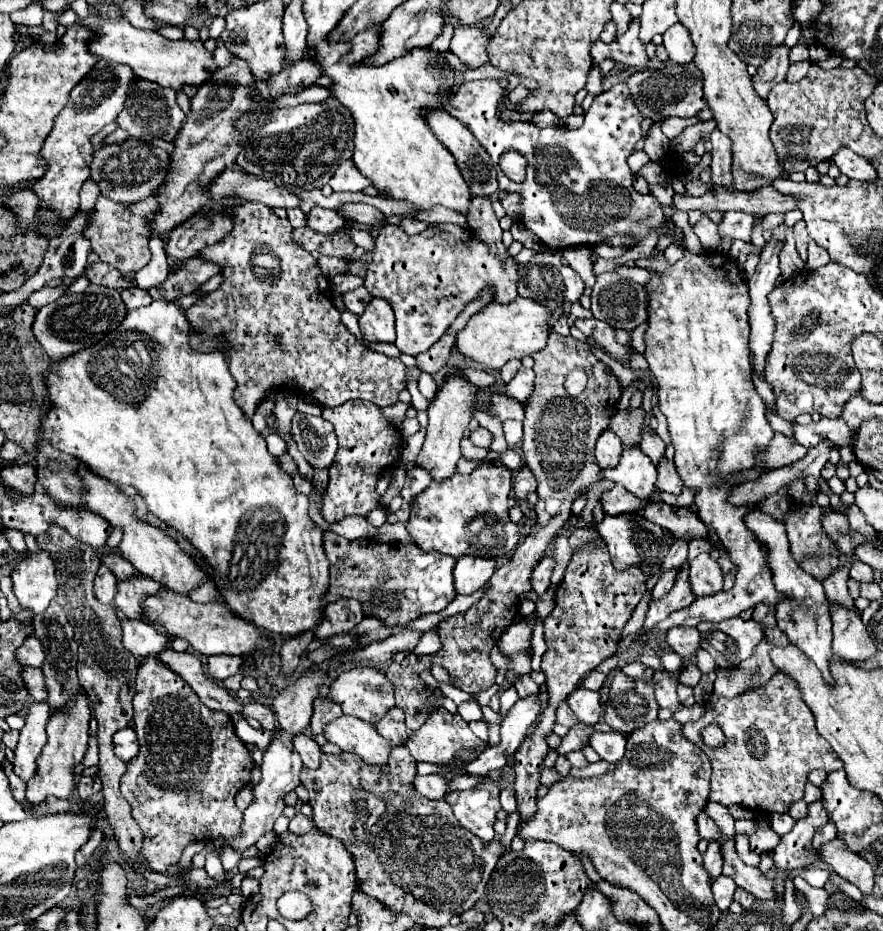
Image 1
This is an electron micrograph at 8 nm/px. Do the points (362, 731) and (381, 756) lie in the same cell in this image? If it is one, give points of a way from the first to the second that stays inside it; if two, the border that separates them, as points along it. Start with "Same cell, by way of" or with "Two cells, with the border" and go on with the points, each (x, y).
Same cell, by way of (366, 746)

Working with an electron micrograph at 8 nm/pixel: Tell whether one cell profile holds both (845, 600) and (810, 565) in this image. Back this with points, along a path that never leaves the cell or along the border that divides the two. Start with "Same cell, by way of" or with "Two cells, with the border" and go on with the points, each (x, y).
Two cells, with the border (823, 583), (827, 578), (829, 578), (829, 576), (833, 575), (833, 572), (836, 572), (840, 568), (840, 565), (842, 565), (843, 563), (843, 558)

